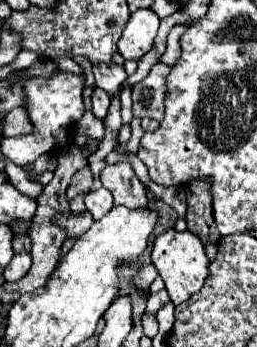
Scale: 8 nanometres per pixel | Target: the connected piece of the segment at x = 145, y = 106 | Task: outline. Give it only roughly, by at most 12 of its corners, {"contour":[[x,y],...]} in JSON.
{"contour":[[158,62],[132,88],[136,118],[162,120],[170,66]]}

